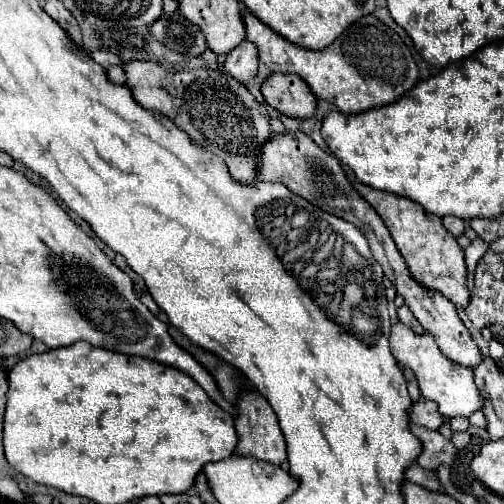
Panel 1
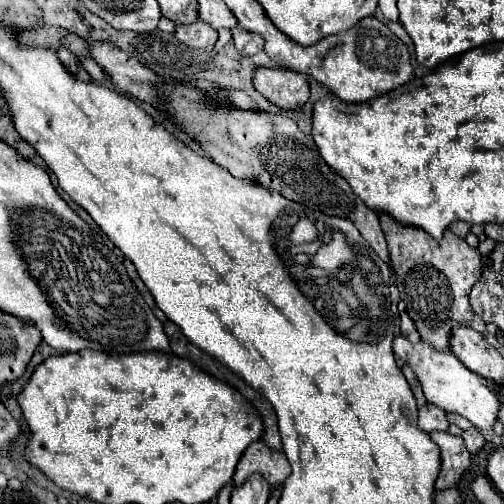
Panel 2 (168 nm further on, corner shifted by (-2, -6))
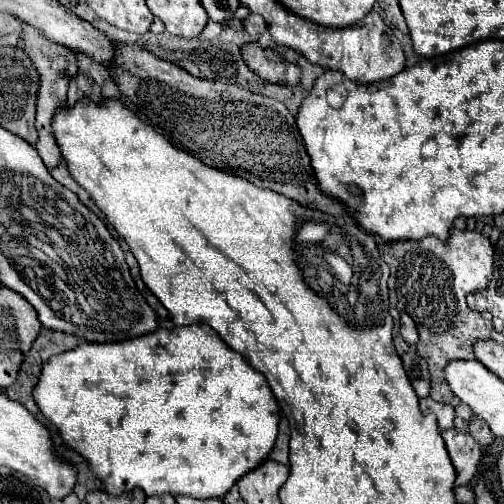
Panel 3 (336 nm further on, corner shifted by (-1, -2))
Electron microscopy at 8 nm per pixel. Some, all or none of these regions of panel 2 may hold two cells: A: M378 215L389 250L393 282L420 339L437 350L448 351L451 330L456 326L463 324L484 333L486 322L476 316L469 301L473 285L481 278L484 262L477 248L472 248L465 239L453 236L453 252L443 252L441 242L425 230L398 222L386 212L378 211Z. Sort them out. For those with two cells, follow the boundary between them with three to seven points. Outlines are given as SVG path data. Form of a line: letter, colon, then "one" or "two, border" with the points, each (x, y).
A: one

